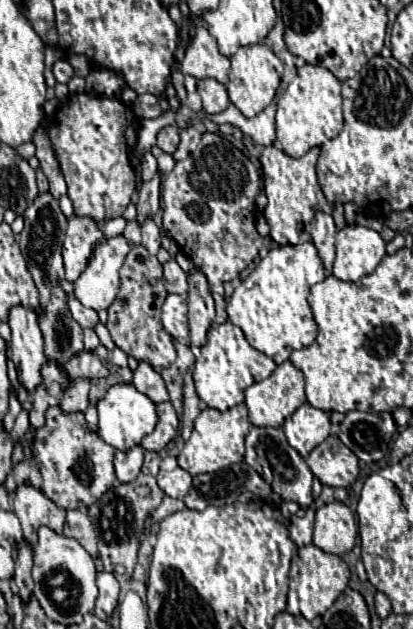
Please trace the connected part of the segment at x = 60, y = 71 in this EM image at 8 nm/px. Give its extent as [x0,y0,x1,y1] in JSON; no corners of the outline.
[53,60,73,82]

